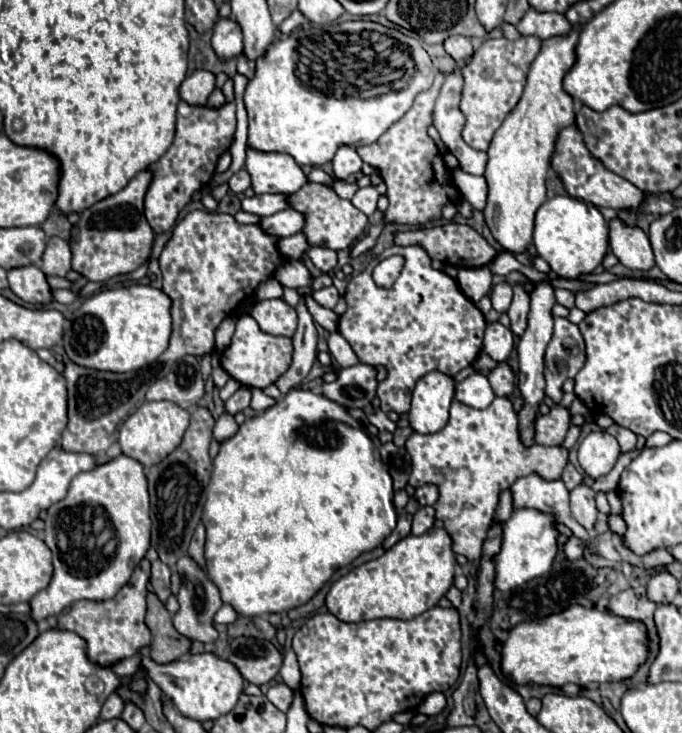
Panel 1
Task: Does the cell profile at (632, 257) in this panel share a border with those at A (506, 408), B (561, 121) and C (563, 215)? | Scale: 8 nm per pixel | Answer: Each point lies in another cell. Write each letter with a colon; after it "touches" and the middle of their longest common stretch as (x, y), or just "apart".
A: apart
B: apart
C: touches (608, 238)

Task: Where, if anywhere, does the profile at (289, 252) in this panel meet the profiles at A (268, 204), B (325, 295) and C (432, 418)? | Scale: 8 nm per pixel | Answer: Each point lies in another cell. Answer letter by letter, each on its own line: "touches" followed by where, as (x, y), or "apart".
A: apart
B: apart
C: apart

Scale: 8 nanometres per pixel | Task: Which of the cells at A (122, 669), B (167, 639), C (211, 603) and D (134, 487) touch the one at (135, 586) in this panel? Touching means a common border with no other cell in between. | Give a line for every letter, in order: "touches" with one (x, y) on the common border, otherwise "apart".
A: touches (124, 658)
B: touches (145, 621)
C: apart
D: touches (102, 599)

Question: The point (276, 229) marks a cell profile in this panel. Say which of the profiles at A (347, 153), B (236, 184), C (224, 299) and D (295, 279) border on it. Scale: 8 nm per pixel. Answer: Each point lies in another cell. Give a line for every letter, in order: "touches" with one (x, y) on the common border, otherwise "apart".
A: apart
B: apart
C: touches (268, 233)
D: apart

